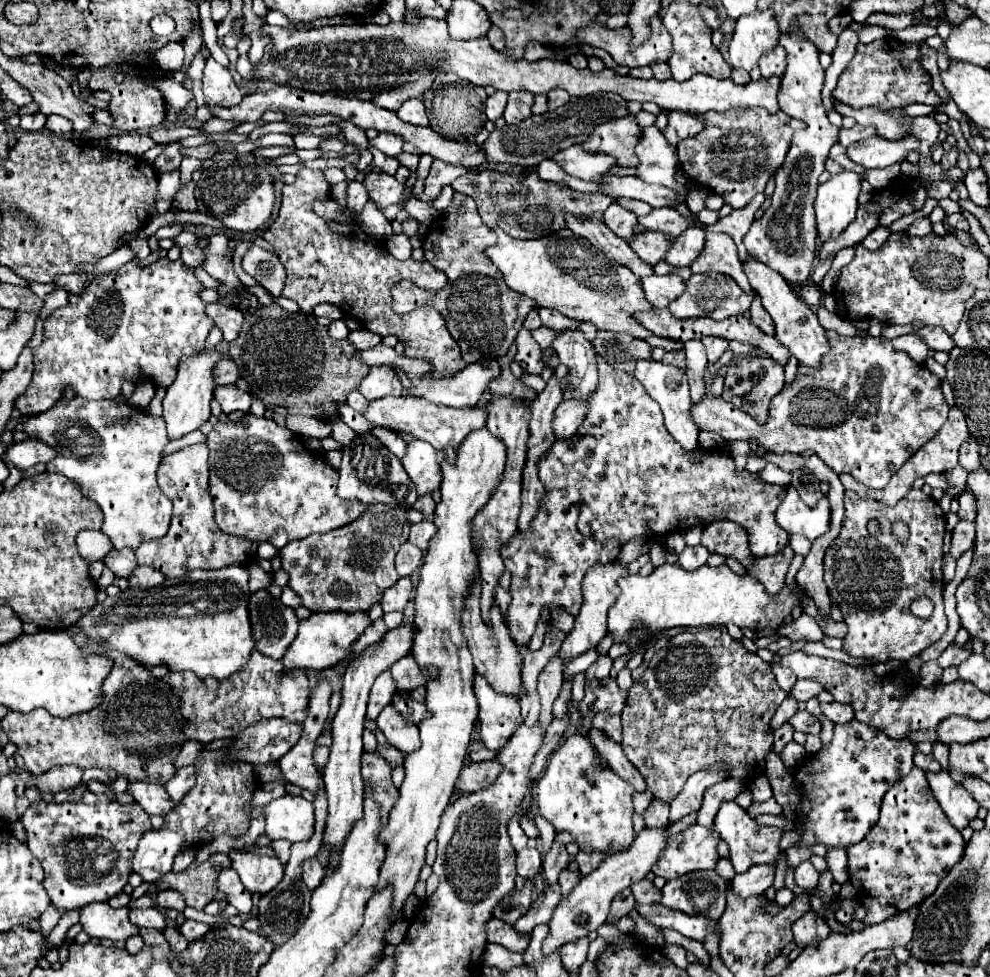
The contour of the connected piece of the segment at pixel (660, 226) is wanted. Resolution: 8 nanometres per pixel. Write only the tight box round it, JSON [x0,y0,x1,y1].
[638,208,688,238]

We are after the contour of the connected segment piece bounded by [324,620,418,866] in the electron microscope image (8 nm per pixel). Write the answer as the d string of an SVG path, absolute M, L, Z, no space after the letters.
M414 620L402 622L402 626L388 630L376 644L368 646L358 658L354 658L342 678L342 702L340 708L332 720L332 746L330 746L330 760L324 768L324 782L326 782L326 794L328 794L328 818L326 818L326 832L324 842L332 846L330 854L330 866L332 858L336 858L336 850L340 850L340 842L348 836L348 830L352 830L352 822L360 818L362 814L362 802L364 802L364 778L360 774L360 758L364 754L362 750L362 732L364 732L364 716L366 716L366 704L368 704L368 692L374 684L374 680L392 666L392 662L400 660L402 656L410 654L412 640L416 636L418 628Z

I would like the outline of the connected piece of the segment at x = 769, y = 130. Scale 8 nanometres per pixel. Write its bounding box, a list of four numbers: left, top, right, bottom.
[676,110,806,210]

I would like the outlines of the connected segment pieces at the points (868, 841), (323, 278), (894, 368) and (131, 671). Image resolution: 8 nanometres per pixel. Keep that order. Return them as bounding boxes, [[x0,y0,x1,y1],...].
[[846,766,966,922],[262,168,466,374],[692,336,950,488],[2,654,188,784]]

